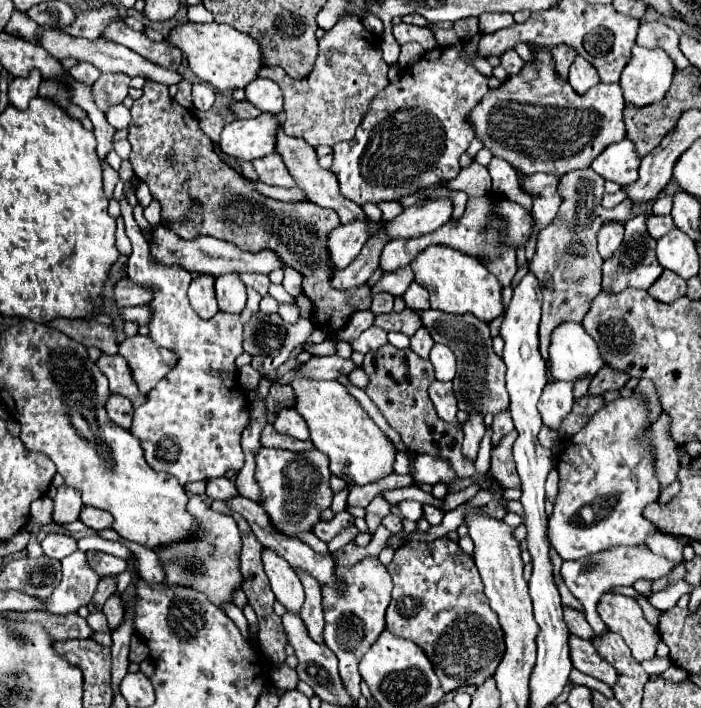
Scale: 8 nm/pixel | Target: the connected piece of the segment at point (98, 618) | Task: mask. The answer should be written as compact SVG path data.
M98 611L98 613L90 613L86 621L88 621L88 625L92 627L92 631L104 631L104 633L110 633L110 631L112 631L112 629L108 627L106 615L104 615L102 611Z

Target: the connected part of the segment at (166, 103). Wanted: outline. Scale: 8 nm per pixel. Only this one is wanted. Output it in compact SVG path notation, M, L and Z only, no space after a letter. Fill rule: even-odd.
M150 79L146 81L144 95L132 105L132 123L128 131L128 141L132 143L132 169L162 203L162 219L172 221L170 229L176 229L178 235L194 239L204 233L236 243L242 251L272 247L280 259L286 259L284 263L288 263L288 267L294 267L304 275L302 291L312 299L318 327L328 335L336 333L338 327L344 327L354 311L370 307L368 285L352 291L336 291L330 287L332 271L328 271L324 235L328 235L332 227L340 225L336 211L324 209L312 201L282 203L260 195L242 175L220 161L210 139L202 133L196 115L176 103L168 95L168 87ZM168 155L176 157L172 167L168 163ZM192 201L202 203L200 211L192 211Z

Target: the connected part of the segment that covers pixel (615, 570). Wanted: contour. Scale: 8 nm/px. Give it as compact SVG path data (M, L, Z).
M646 545L644 547L614 547L612 551L602 551L602 553L584 557L580 561L584 565L576 565L576 561L564 561L560 575L562 575L564 583L568 585L568 589L572 591L572 595L582 603L582 607L586 611L586 619L592 625L596 635L604 633L604 629L606 629L606 625L602 621L598 621L598 613L596 613L598 599L604 595L604 591L608 591L614 585L632 585L638 579L654 581L658 577L664 577L674 567L672 561L668 561L660 555L654 555Z

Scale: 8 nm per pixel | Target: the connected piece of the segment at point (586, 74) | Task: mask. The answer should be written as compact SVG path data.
M576 55L572 67L570 67L570 75L568 75L568 83L572 85L572 89L576 93L586 93L590 87L600 83L598 71L594 69L592 63L588 63L584 57Z

